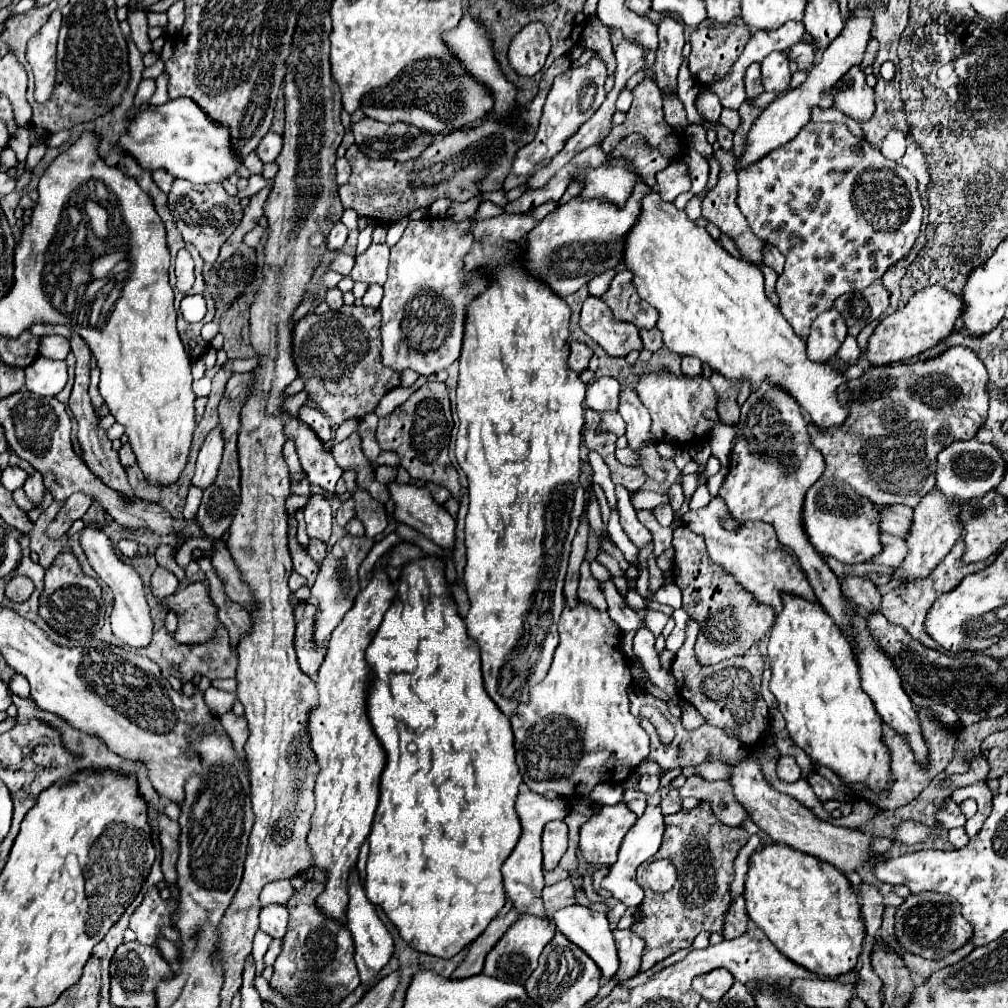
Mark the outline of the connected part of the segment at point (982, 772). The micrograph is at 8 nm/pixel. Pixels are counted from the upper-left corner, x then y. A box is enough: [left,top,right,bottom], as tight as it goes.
[942,753,990,787]

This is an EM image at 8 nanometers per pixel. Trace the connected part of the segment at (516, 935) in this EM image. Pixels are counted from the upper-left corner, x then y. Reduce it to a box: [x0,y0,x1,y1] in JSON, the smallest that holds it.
[484,915,554,983]

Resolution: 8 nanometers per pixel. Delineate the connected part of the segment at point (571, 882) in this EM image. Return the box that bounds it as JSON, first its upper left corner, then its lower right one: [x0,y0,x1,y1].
[542,875,582,911]

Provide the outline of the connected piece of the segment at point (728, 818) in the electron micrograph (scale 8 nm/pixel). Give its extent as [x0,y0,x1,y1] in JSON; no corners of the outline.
[680,777,746,827]

